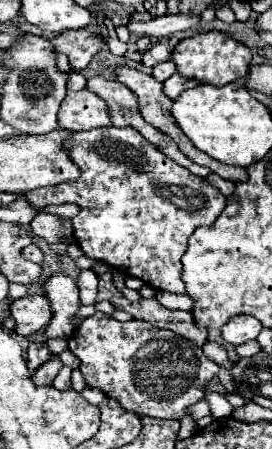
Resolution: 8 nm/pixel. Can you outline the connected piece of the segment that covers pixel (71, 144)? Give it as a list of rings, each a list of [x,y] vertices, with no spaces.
[[[106,126],[70,134],[70,138],[66,138],[66,148],[70,160],[74,160],[74,164],[80,168],[80,178],[50,188],[38,188],[34,192],[22,192],[22,196],[40,210],[52,204],[78,204],[80,212],[72,218],[72,228],[74,240],[84,256],[106,262],[112,268],[120,268],[126,276],[136,276],[156,290],[184,294],[184,282],[180,278],[180,258],[186,252],[190,234],[198,226],[214,224],[214,220],[224,210],[226,198],[222,196],[222,192],[206,184],[204,178],[190,174],[186,168],[164,156],[156,146],[152,146],[146,138],[142,138],[140,132],[130,126]]]

